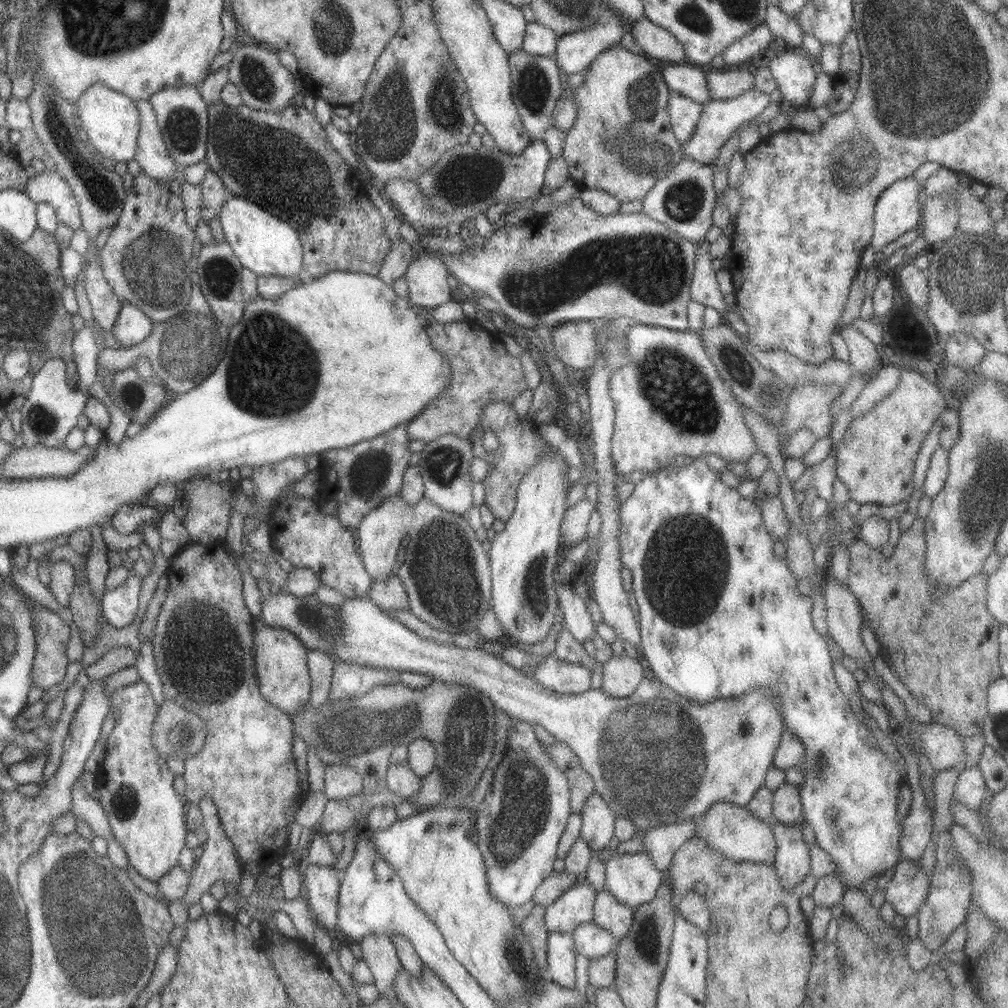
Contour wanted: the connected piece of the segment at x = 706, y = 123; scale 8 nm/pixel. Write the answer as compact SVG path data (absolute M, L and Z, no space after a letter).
M754 86L751 89L729 99L709 100L701 104L702 112L695 126L693 135L687 140L681 149L684 156L689 157L693 162L697 161L702 165L711 165L719 154L719 148L731 137L744 123L751 121L759 112L768 105L768 95L759 92Z

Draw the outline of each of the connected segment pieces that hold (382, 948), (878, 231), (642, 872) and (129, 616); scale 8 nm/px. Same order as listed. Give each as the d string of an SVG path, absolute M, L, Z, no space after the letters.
M368 935L359 943L361 959L371 972L372 986L379 996L389 998L393 993L393 982L402 970L389 937Z
M907 177L889 185L877 198L873 210L873 226L869 247L881 250L905 232L917 226L919 183Z
M642 850L633 854L610 852L610 857L602 862L604 866L603 889L613 895L621 904L635 909L653 899L657 887L661 884L663 874L653 866L651 858Z
M129 572L127 579L118 587L113 590L107 590L101 596L100 614L113 628L123 628L130 624L131 620L135 618L138 607L139 591L141 590L141 577L136 573Z

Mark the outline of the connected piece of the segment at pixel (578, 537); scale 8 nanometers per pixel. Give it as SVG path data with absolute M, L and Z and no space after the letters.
M585 498L565 510L559 530L560 542L563 544L561 548L571 548L583 541L593 511L595 511L594 506Z

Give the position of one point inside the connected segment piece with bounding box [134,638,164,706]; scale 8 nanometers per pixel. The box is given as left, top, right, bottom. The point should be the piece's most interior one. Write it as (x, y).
(144, 662)

